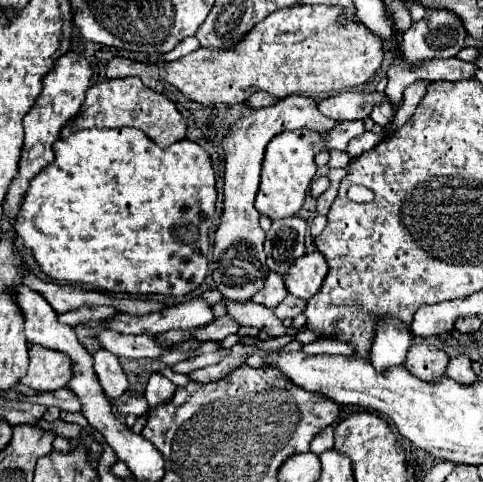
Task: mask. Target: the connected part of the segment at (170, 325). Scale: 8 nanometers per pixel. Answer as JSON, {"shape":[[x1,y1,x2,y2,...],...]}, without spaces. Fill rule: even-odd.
{"shape":[[190,299,178,305,172,305,160,313,148,315,116,315,112,317,104,329,112,329,126,335,160,335,170,329,188,329,188,327,202,327,214,321,212,307,202,299]]}

